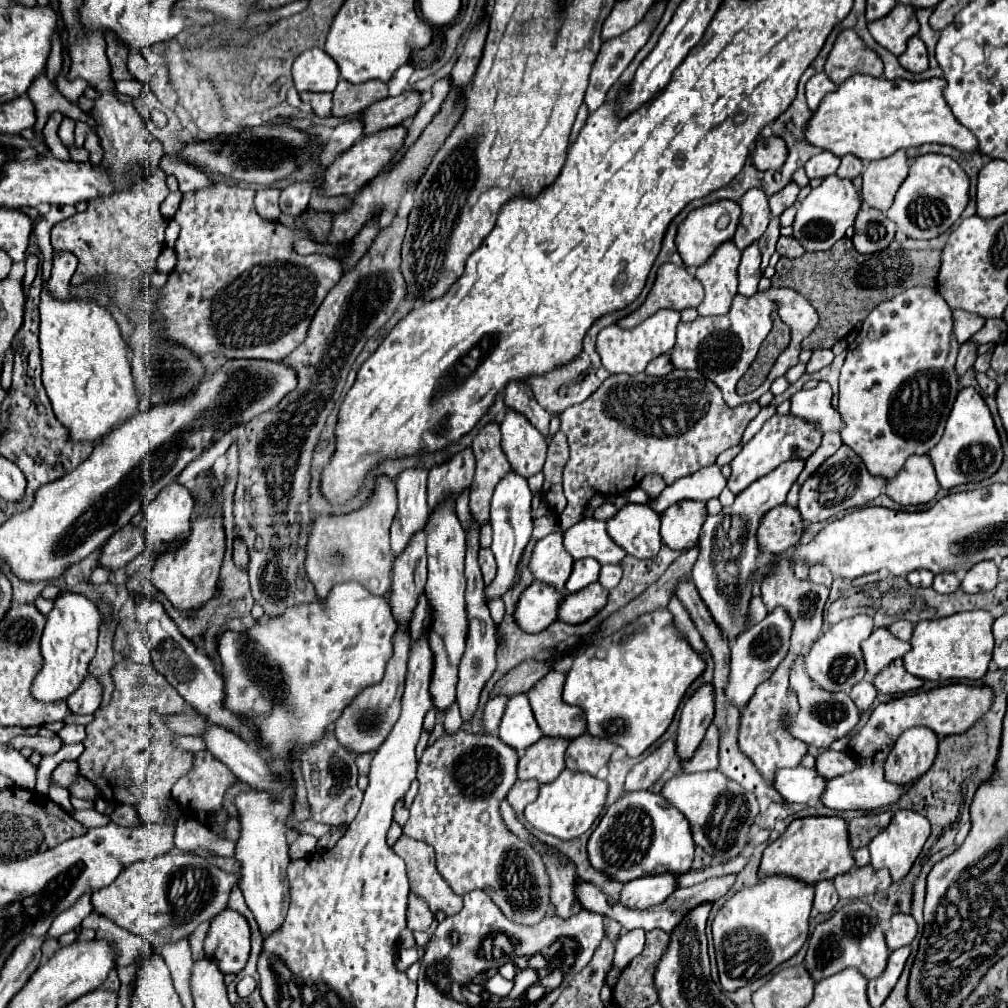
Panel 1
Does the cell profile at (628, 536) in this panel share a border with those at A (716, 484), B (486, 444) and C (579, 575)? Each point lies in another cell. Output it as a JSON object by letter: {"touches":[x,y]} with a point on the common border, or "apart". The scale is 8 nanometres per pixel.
{"A":{"touches":[653,509]},"B":"apart","C":"apart"}

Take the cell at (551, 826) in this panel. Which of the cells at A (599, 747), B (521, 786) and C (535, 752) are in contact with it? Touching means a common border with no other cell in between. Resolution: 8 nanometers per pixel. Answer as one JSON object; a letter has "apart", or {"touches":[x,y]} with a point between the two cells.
{"A":{"touches":[580,771]},"B":{"touches":[533,800]},"C":{"touches":[554,779]}}

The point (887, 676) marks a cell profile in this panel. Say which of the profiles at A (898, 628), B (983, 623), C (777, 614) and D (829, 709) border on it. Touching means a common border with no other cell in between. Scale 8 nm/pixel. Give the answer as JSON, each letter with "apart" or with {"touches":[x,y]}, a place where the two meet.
{"A":"apart","B":{"touches":[909,672]},"C":"apart","D":"apart"}

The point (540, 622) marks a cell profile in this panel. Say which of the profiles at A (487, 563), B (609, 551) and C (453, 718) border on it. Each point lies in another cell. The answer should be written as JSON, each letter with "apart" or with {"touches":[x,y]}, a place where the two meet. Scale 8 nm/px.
{"A":"apart","B":"apart","C":"apart"}

